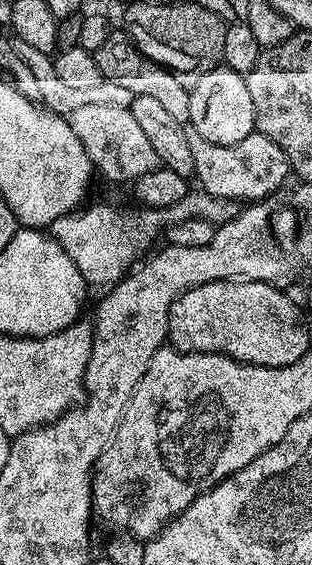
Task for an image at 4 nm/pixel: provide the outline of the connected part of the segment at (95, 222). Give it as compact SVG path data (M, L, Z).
M201 189L187 190L186 195L180 197L180 201L167 207L138 209L142 211L121 211L118 207L106 205L88 207L71 211L70 214L61 215L56 221L52 221L48 234L61 245L64 253L68 253L68 257L72 257L72 265L80 269L87 284L94 286L95 283L98 287L103 286L102 288L117 283L127 274L155 246L153 243L157 241L158 235L160 239L167 227L185 219L203 219L221 225L233 219L240 210L235 200L212 197Z

